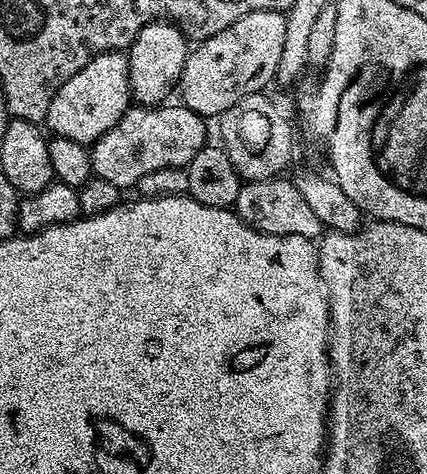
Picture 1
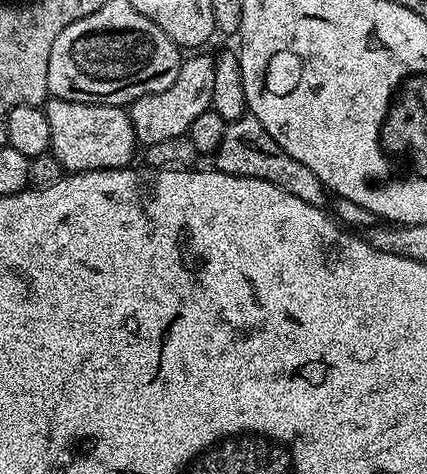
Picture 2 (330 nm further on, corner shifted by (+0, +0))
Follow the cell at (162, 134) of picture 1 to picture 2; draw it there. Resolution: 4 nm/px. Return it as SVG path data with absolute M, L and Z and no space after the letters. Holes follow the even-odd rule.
M55 98L43 105L46 122L50 122L50 149L63 166L65 173L93 172L103 168L127 168L133 163L132 155L138 152L134 126L127 111L114 104L87 104L66 102Z

